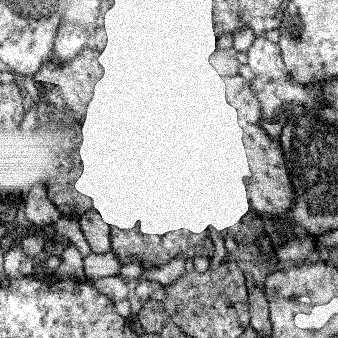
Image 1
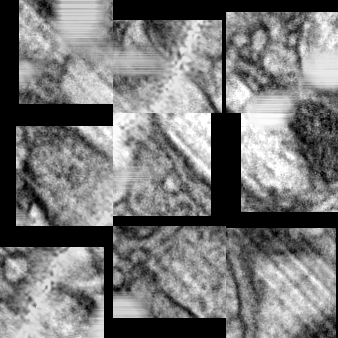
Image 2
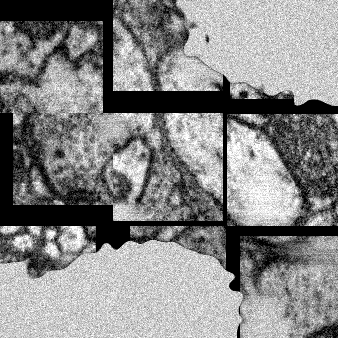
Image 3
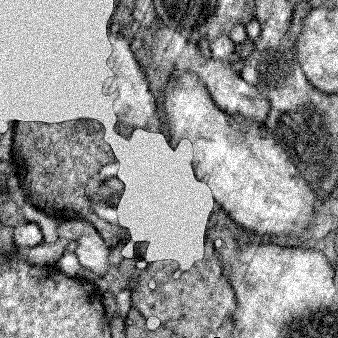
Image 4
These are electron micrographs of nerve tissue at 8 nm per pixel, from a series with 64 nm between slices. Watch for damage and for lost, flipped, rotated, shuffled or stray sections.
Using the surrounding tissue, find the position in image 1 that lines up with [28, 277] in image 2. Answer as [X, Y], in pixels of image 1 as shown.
[49, 246]

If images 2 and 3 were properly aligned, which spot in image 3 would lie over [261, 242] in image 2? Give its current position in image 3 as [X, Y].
[274, 258]

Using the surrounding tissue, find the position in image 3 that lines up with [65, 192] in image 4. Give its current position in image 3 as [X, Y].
[77, 172]

